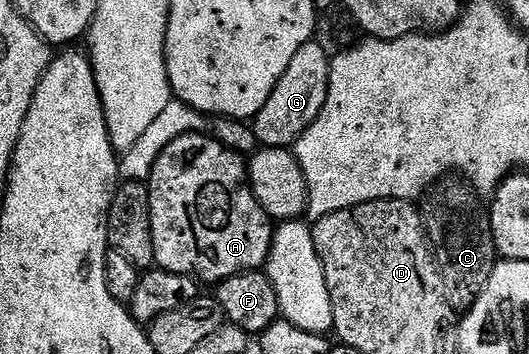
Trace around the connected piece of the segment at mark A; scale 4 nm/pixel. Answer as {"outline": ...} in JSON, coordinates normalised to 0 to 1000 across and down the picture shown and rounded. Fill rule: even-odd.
{"outline":[[[388,373],[346,379],[346,390],[331,390],[331,401],[301,435],[301,458],[293,458],[278,517],[293,746],[302,766],[371,782],[380,797],[416,797],[454,768],[499,760],[516,692],[520,633],[474,537],[461,438],[440,429]]]}

